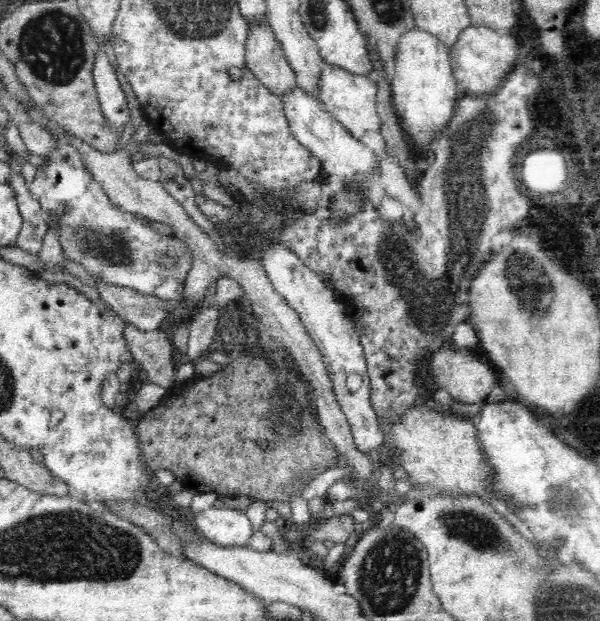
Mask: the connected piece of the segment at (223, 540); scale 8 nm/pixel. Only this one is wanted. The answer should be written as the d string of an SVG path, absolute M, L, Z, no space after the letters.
M211 506L194 514L191 522L197 532L221 545L245 547L253 535L251 519L239 509Z

